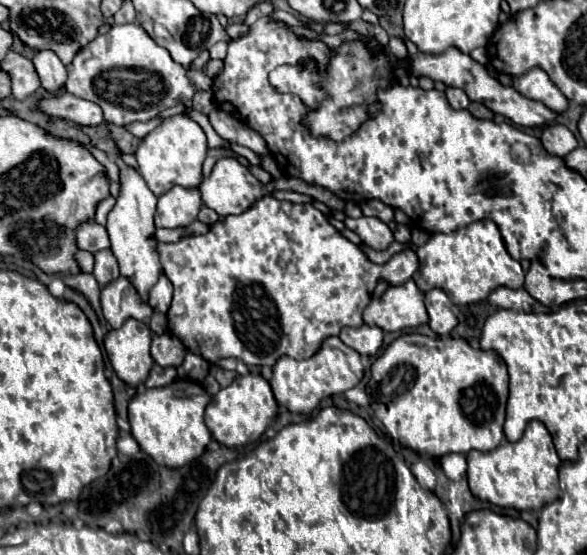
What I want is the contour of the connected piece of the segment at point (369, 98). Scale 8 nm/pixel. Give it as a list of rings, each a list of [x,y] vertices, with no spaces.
[[[361,41],[343,43],[335,49],[337,55],[327,65],[325,73],[319,73],[313,63],[307,67],[277,67],[269,73],[269,83],[281,91],[281,93],[295,93],[303,99],[305,105],[315,107],[313,113],[305,115],[303,123],[311,129],[315,137],[331,137],[335,141],[341,141],[349,137],[353,131],[359,129],[359,125],[369,117],[375,115],[379,109],[379,103],[375,99],[377,87],[387,87],[391,79],[391,63],[385,55],[373,57],[369,49]]]

